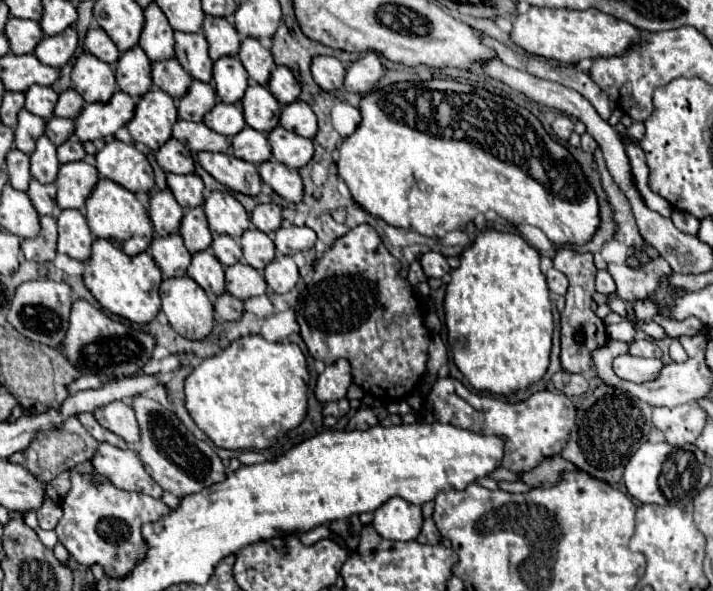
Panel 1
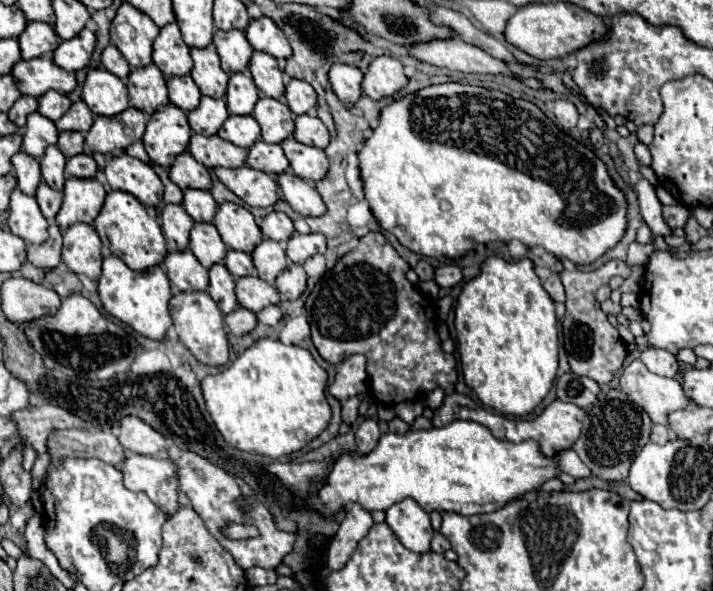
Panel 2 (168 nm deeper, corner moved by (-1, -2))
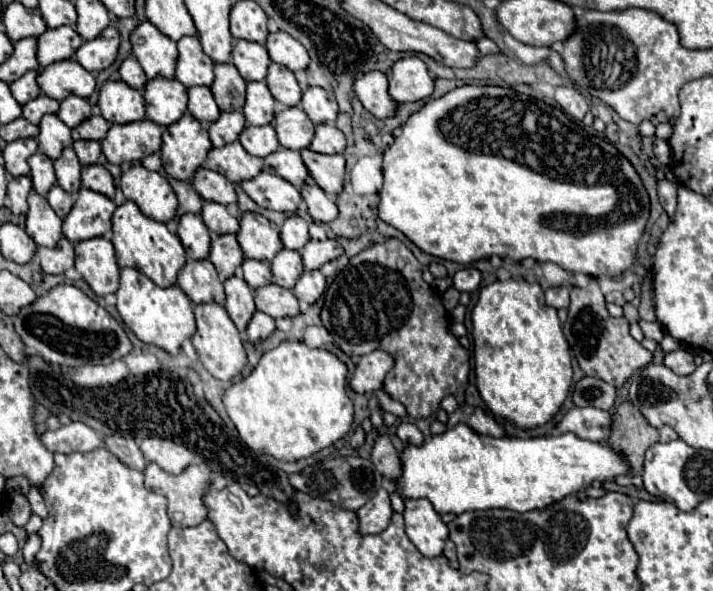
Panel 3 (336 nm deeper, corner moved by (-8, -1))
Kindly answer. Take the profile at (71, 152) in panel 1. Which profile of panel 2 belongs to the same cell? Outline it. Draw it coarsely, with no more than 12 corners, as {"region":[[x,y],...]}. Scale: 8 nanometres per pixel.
{"region":[[80,153],[66,163],[66,175],[92,179],[98,165],[92,155]]}

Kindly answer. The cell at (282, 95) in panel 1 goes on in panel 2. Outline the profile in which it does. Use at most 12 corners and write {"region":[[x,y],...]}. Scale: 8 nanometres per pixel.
{"region":[[292,79],[286,103],[294,115],[316,111],[318,95],[310,83]]}

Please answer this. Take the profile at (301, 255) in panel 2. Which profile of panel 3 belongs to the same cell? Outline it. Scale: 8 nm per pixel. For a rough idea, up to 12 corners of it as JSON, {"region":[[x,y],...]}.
{"region":[[309,240],[299,254],[307,270],[339,258],[337,240]]}

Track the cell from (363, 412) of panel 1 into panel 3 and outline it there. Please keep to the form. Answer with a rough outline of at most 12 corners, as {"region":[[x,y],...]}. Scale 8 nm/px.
{"region":[[377,436],[371,462],[389,480],[401,474],[399,452]]}

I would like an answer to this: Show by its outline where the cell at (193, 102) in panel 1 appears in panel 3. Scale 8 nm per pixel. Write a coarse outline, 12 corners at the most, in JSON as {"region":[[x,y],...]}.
{"region":[[221,112],[209,124],[215,146],[235,142],[245,128],[241,112]]}

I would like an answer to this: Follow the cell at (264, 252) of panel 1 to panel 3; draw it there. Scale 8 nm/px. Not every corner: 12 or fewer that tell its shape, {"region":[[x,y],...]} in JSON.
{"region":[[281,248],[271,260],[273,284],[293,288],[303,272],[299,252]]}

